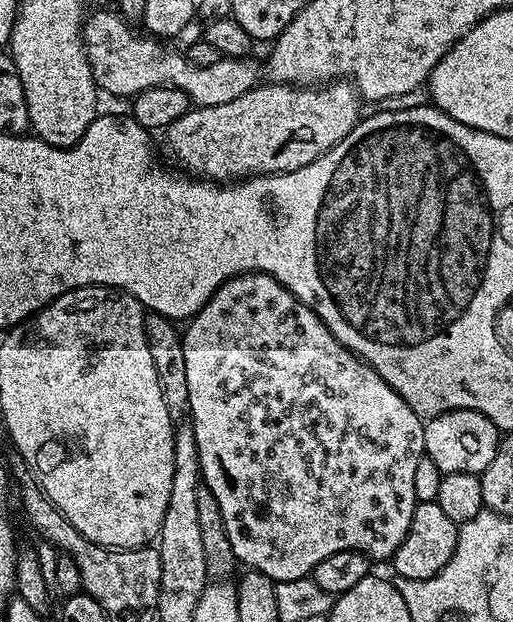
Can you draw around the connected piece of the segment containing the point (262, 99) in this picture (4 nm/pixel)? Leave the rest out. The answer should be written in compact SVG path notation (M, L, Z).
M336 80L326 83L325 88L293 86L290 84L260 84L252 88L249 92L237 96L237 100L229 100L229 104L195 106L187 110L180 119L173 120L165 129L165 135L167 135L167 150L180 162L178 165L182 167L186 173L196 178L202 178L206 181L220 184L230 184L236 180L254 178L261 174L284 174L285 172L293 172L297 168L305 168L305 164L313 164L313 160L317 160L322 154L329 152L329 148L333 148L337 145L338 142L355 127L356 122L358 122L361 117L359 105L361 105L359 91L347 80Z

